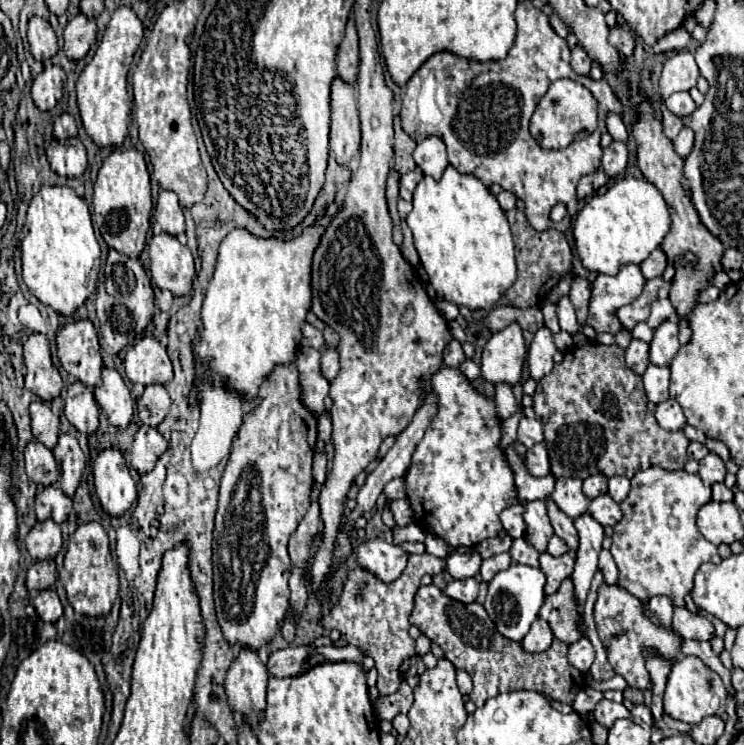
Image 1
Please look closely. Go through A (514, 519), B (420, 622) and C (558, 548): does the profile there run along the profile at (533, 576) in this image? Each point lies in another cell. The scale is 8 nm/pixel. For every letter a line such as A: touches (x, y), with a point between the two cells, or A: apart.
A: apart
B: touches (496, 626)
C: apart

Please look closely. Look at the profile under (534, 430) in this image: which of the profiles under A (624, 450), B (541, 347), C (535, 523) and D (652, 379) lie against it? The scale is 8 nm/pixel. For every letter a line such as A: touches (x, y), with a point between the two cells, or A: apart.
A: touches (542, 427)
B: apart
C: apart
D: apart

